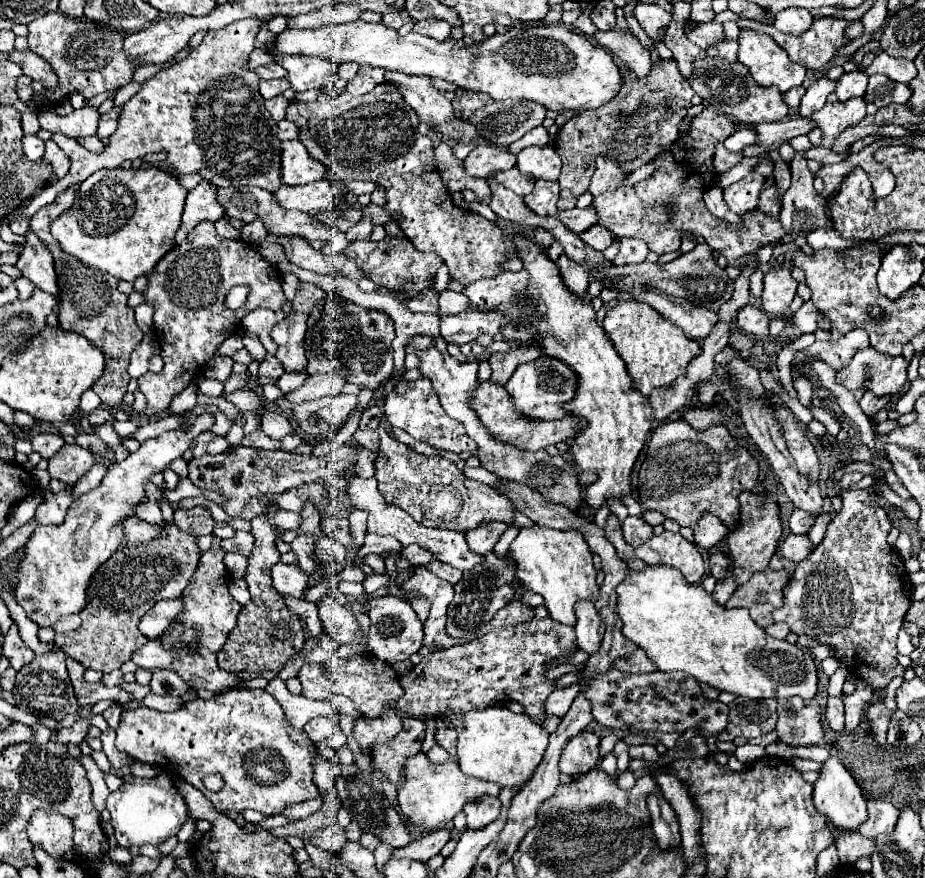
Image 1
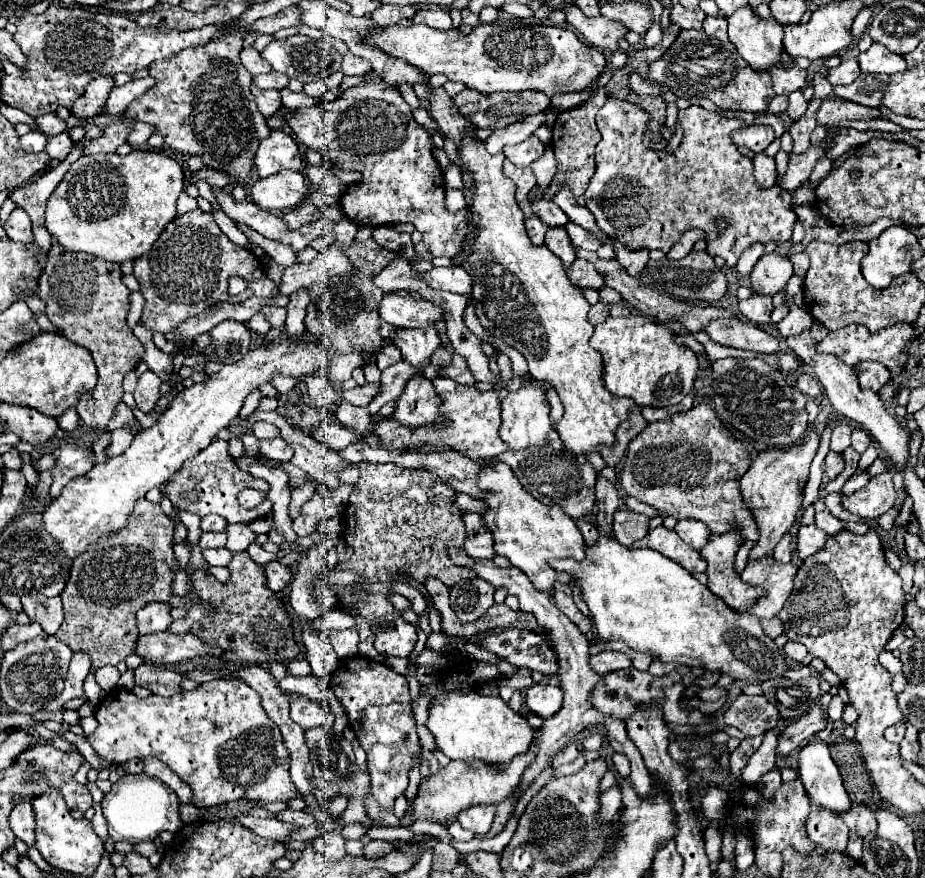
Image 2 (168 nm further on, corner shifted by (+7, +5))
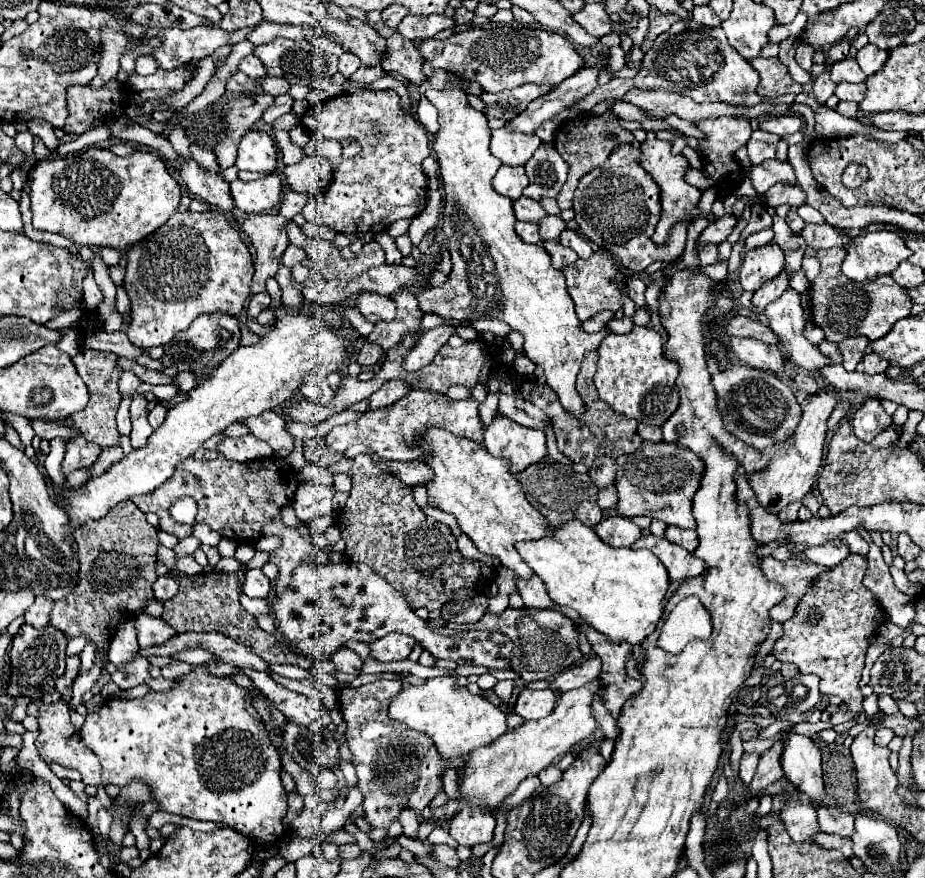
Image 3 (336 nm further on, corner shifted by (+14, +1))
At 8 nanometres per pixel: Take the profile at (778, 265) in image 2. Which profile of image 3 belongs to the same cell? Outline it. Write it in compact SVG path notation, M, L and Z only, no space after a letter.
M765 244L757 250L747 250L743 254L743 264L739 268L739 282L743 290L755 292L759 290L767 280L781 274L785 268L783 252L777 244Z

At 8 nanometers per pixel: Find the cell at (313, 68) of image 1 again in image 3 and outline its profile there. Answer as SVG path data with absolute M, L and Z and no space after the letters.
M277 38L277 40L273 40L273 42L255 46L253 54L261 58L261 62L263 62L265 70L267 70L267 76L285 78L289 84L311 86L315 80L333 76L333 74L337 72L337 56L327 56L327 54L319 52L319 50L313 48L311 42L307 42L307 40L295 42L295 40L287 40L287 38Z

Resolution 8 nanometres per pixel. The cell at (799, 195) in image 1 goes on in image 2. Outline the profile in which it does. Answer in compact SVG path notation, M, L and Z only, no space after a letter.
M812 98L810 104L808 104L808 110L804 114L804 118L800 118L798 122L794 122L788 130L792 134L792 140L794 140L794 148L792 152L794 154L802 154L808 146L810 146L810 132L816 128L816 120L814 120L814 114L820 106L820 100L818 98Z

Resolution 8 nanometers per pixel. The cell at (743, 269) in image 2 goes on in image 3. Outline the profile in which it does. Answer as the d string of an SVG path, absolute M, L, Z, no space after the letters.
M767 228L767 230L759 230L759 232L753 232L747 240L745 240L745 250L753 250L753 248L759 248L759 246L765 246L773 240L773 230Z

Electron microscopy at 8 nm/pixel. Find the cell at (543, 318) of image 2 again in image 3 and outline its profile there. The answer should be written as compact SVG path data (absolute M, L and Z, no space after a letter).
M449 72L451 82L443 90L429 90L429 102L439 112L439 132L433 150L439 160L443 184L443 232L449 240L453 270L441 288L421 290L417 294L419 310L433 312L443 320L499 318L525 338L525 356L543 368L547 384L557 392L565 410L575 416L585 412L581 396L575 390L575 376L587 350L599 347L610 331L587 334L575 314L573 298L567 292L565 276L553 270L551 258L539 244L527 244L517 238L513 228L515 214L511 200L497 194L491 186L501 160L489 152L491 130L487 116L477 112L467 100L467 86L457 84L463 78Z

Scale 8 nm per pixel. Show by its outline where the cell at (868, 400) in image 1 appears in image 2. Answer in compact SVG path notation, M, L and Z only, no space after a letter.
M868 360L868 362L860 364L858 382L860 382L862 390L872 390L872 392L878 394L890 382L890 378L892 378L890 370L884 364L880 364L880 362Z

